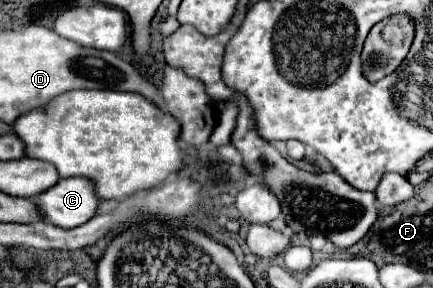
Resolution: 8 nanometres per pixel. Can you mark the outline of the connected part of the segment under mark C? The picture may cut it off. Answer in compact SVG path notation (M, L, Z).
M87 177L61 179L55 187L35 197L45 221L63 229L73 229L87 223L99 207L95 183Z

